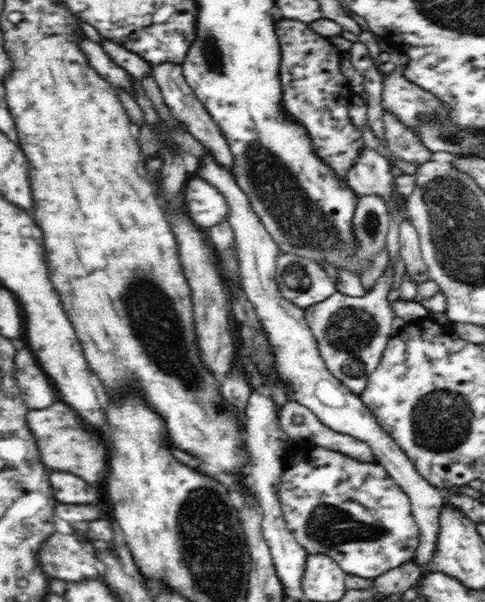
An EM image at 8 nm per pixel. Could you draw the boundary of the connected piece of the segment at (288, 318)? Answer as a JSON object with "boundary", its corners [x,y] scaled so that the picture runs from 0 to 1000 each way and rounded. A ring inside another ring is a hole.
{"boundary":[[[431,251],[408,264],[408,276],[396,292],[423,297],[439,306],[464,329],[470,341],[468,365],[482,387],[487,430],[495,447],[499,480],[513,502],[524,507],[557,575],[567,581],[565,606],[575,628],[588,635],[592,659],[635,676],[649,691],[682,714],[726,723],[761,738],[777,767],[786,771],[843,827],[849,854],[864,874],[864,905],[854,930],[866,942],[889,935],[899,910],[905,847],[922,834],[907,811],[889,806],[856,776],[852,764],[819,739],[819,734],[790,714],[751,673],[746,663],[711,643],[670,606],[658,575],[641,545],[633,540],[627,517],[581,493],[569,467],[573,407],[522,350],[509,322],[489,307],[482,289],[456,276]]]}

